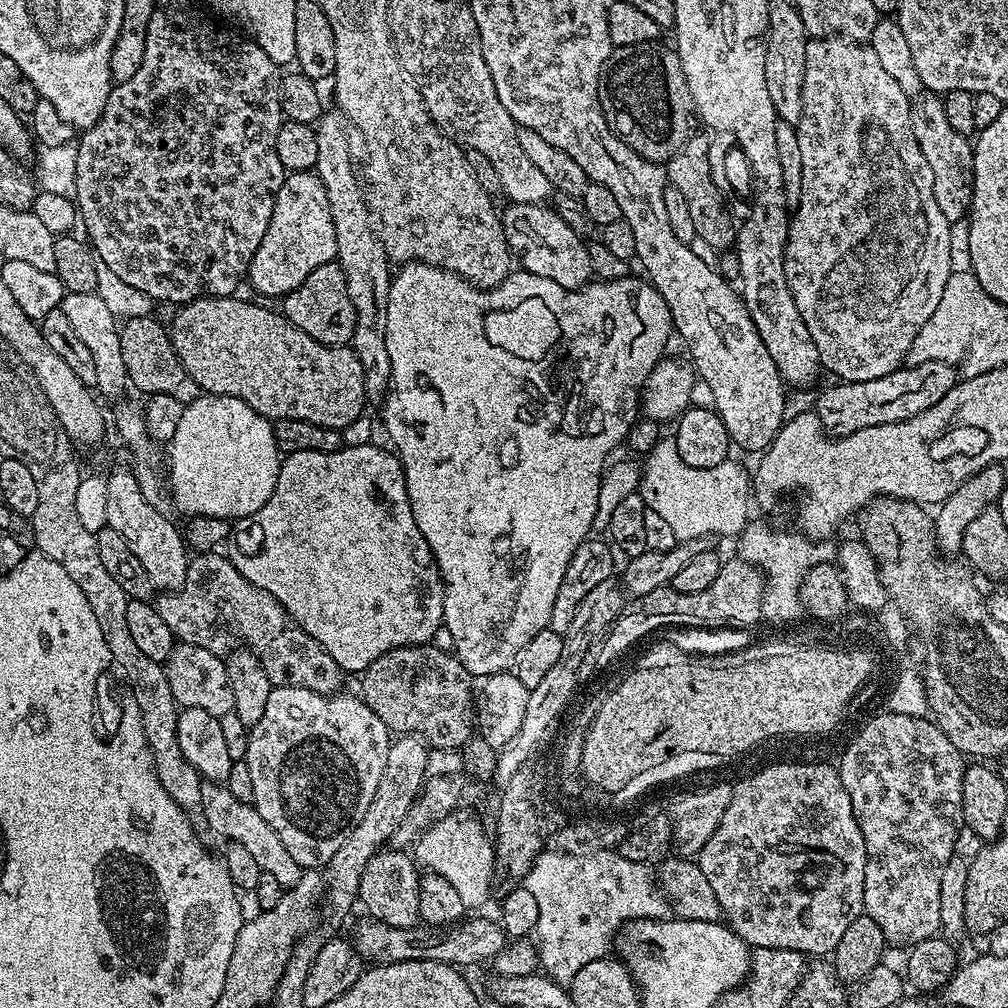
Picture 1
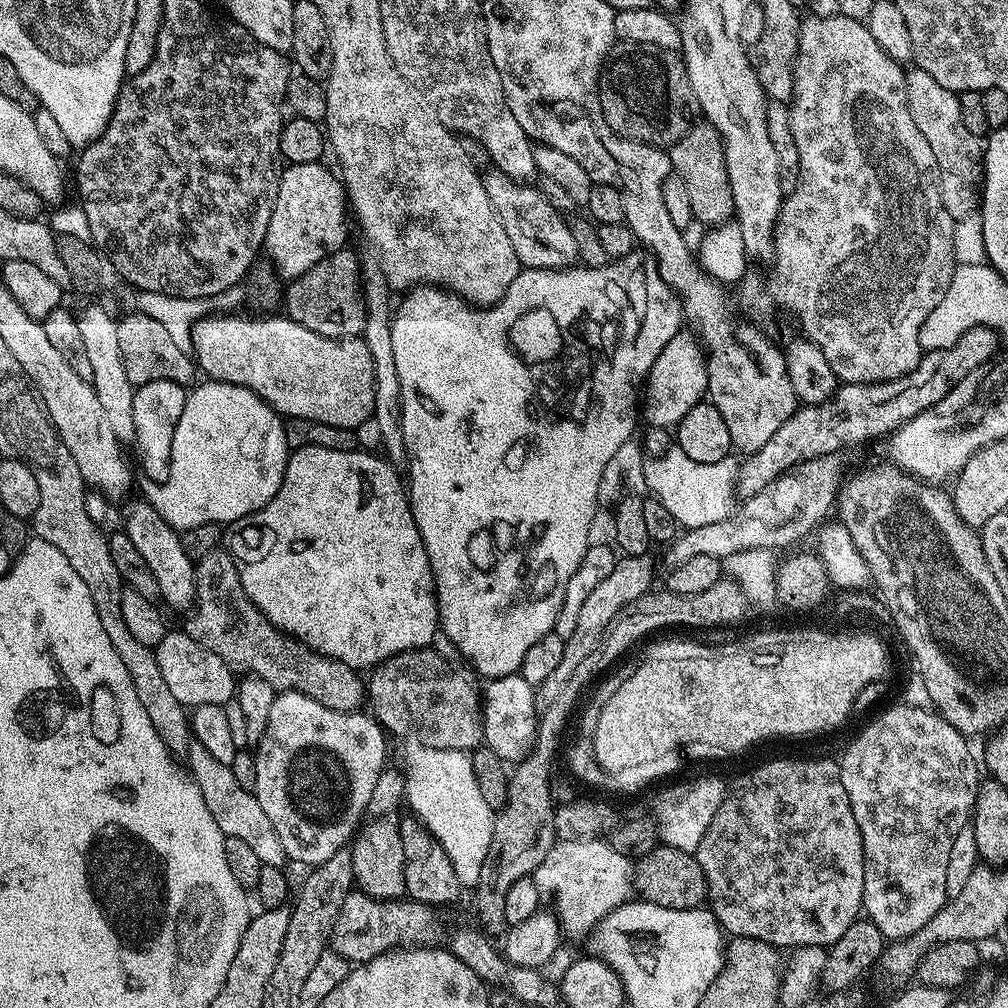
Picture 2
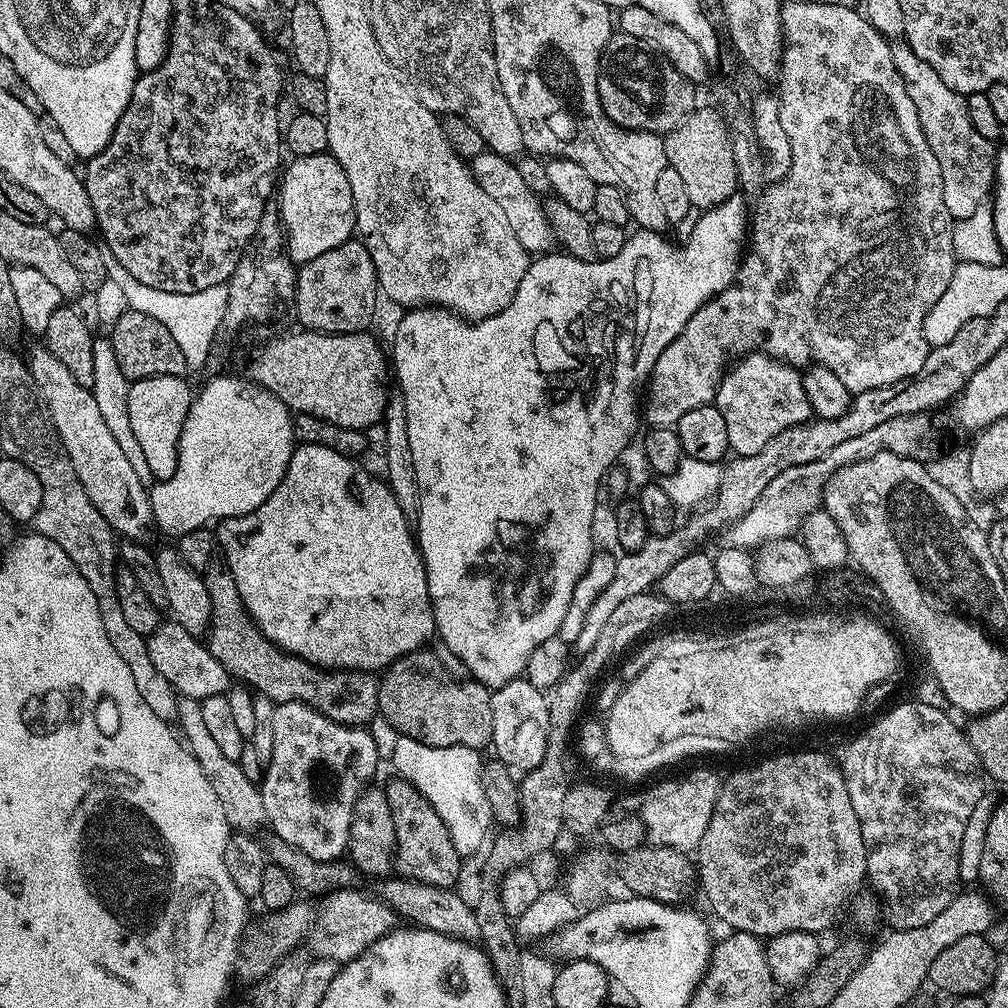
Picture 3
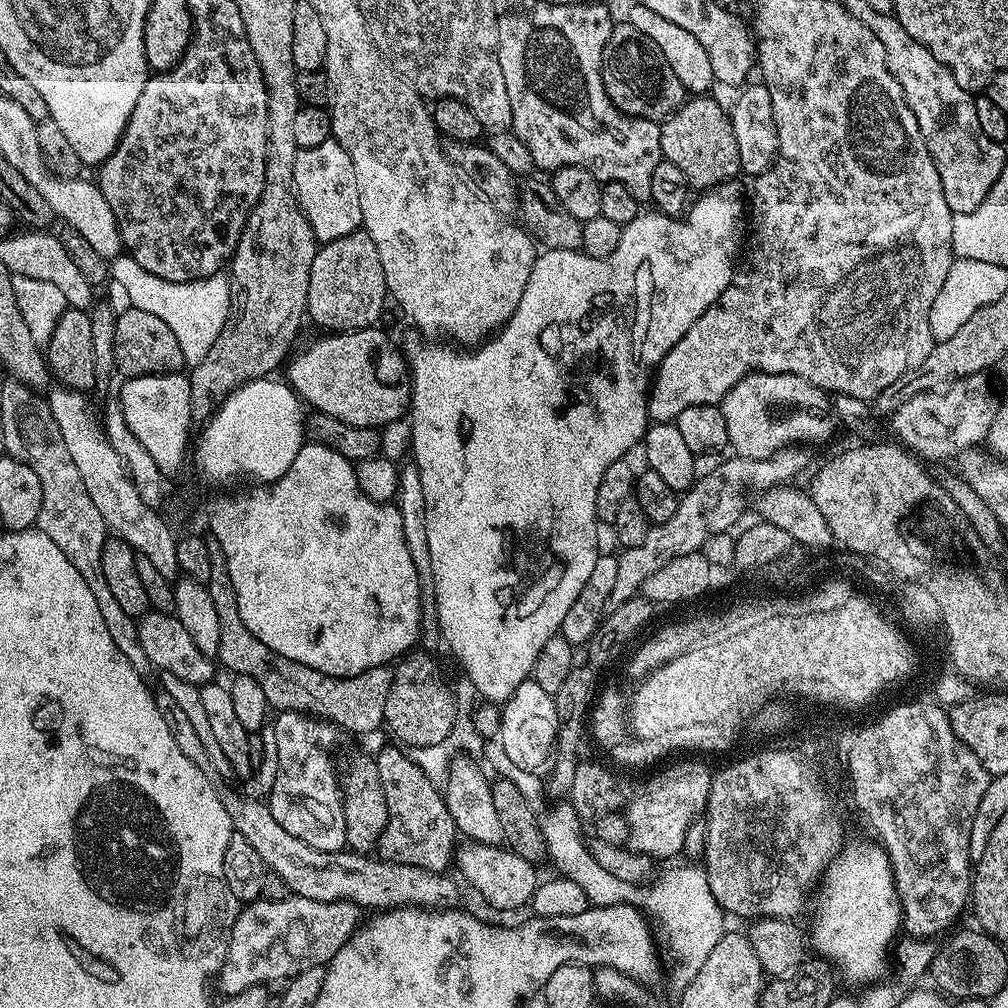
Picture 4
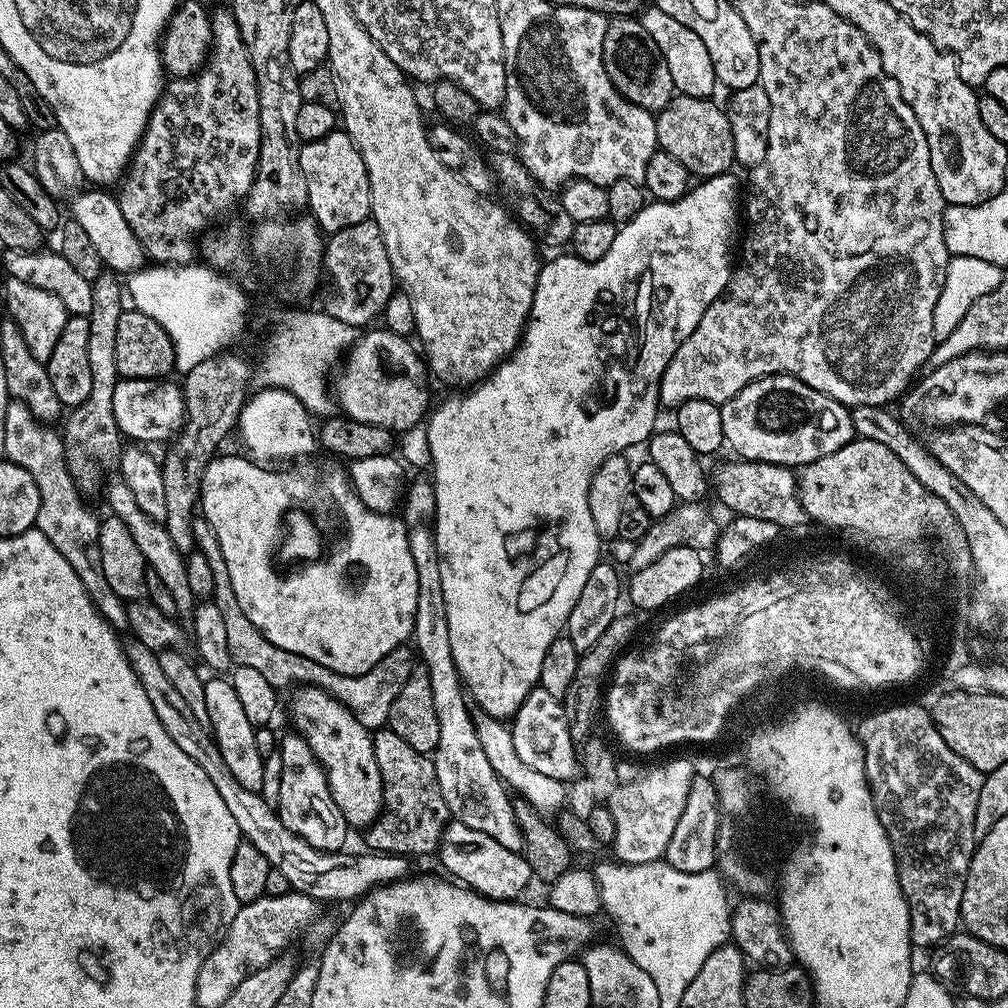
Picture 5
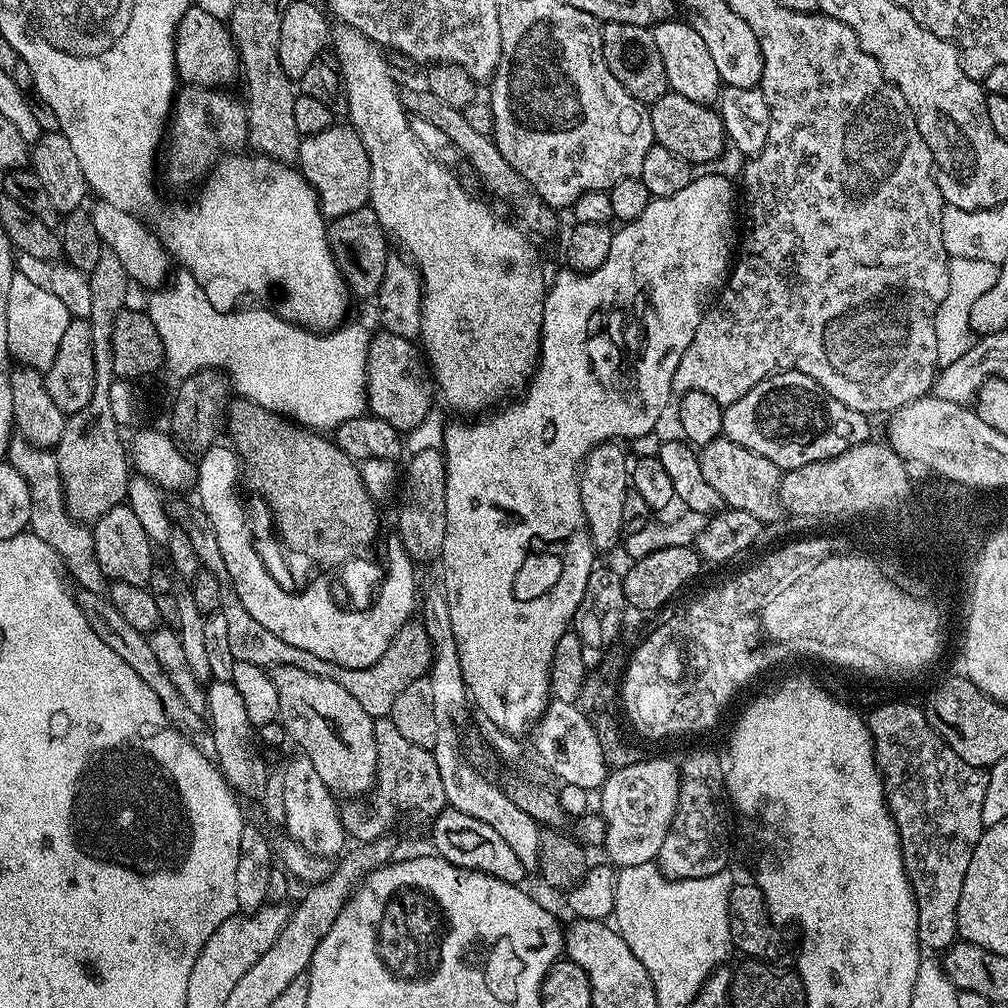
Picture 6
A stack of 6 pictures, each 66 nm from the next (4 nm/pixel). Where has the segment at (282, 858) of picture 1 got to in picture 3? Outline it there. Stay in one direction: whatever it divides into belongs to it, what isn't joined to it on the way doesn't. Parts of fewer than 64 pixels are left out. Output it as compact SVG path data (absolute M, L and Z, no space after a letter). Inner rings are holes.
M180 696L178 699L178 710L176 711L176 720L178 721L179 731L184 731L183 739L186 741L186 747L192 753L192 757L202 766L202 774L206 774L206 782L210 782L211 789L214 790L215 797L218 798L218 806L222 808L222 814L226 816L226 822L229 829L251 833L252 828L265 823L264 807L262 806L262 794L258 784L246 778L242 774L237 761L226 758L222 754L222 746L214 742L210 735L210 730L206 730L206 721L202 719L202 706L200 701L189 696Z

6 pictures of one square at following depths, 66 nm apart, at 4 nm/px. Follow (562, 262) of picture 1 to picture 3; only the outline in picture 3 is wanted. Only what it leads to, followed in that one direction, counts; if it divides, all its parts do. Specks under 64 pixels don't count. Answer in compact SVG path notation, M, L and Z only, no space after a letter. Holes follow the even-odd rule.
M484 151L482 154L471 157L470 167L472 176L498 202L502 214L506 214L506 222L510 222L510 230L514 230L518 242L530 254L547 254L553 251L554 239L552 236L552 224L546 218L541 197L532 193L528 180L515 168L513 161L507 156L500 156L496 152Z

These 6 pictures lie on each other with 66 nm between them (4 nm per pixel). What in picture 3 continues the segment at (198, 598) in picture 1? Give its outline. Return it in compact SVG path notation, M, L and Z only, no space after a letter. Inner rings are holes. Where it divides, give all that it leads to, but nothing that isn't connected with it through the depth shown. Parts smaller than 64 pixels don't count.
M213 558L208 563L204 585L210 594L212 607L212 621L208 624L206 643L210 654L222 662L233 681L255 690L275 705L295 700L302 702L339 724L364 726L369 723L367 720L377 719L380 682L373 673L317 668L264 637L258 625L248 617L238 594L238 586L234 586L234 578L223 559Z

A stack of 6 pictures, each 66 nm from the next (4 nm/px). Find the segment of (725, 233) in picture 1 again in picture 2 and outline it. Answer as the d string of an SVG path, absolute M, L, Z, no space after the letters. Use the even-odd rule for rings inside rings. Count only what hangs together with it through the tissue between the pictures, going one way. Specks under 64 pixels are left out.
M707 122L689 127L682 139L670 149L672 171L686 182L686 191L690 194L690 210L697 225L715 226L729 223L733 219L736 207L728 181L728 171L724 161L724 142L715 128Z

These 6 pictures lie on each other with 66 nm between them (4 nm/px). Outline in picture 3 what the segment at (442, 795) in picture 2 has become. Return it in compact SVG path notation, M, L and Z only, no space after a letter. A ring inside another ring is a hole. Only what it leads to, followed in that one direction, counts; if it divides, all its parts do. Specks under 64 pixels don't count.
M397 735L394 739L395 742L392 746L392 764L396 768L397 772L395 772L401 779L409 781L418 791L423 794L428 802L433 806L438 816L442 818L443 822L446 823L446 828L449 830L451 834L451 841L454 843L455 849L458 850L460 856L462 858L468 858L468 855L476 853L482 846L485 845L487 841L486 834L489 828L492 828L493 819L490 812L490 805L484 796L484 788L481 784L481 774L482 774L482 767L484 763L483 755L481 751L477 748L466 747L459 744L458 746L448 746L448 747L432 747L426 746L425 743L418 742L417 739L412 739L409 736L401 736Z

